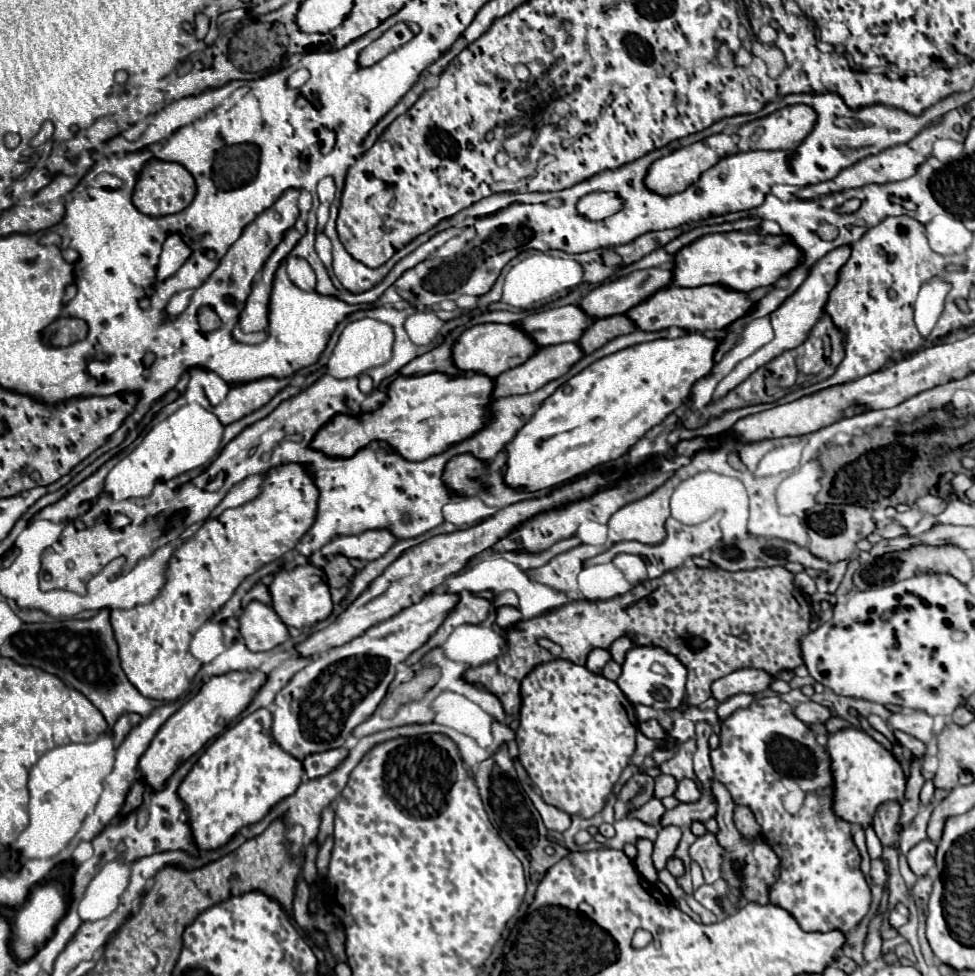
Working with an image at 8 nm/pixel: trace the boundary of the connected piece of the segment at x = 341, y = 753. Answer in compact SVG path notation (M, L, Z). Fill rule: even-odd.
M343 747L333 749L333 751L315 753L315 755L307 755L307 757L303 759L305 775L307 775L309 779L327 775L329 771L333 771L333 767L337 767L337 763L341 763L341 759L345 759L345 755L347 755L347 749L343 749Z

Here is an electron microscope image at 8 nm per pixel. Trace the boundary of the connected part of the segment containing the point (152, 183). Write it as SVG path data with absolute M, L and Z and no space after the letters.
M153 159L143 167L143 171L137 179L135 193L133 193L133 203L141 213L151 215L151 217L161 217L161 215L171 215L171 213L183 211L193 201L195 191L197 191L195 179L183 165Z

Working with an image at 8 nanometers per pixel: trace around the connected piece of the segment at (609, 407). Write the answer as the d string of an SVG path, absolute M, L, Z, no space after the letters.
M687 333L677 339L657 339L641 345L621 349L613 355L591 363L587 369L563 383L537 413L517 431L517 435L505 445L507 451L507 473L505 483L511 489L539 491L545 487L555 487L585 475L609 461L623 457L633 443L637 443L649 429L661 425L667 415L681 407L689 395L691 387L707 377L715 367L713 355L719 347L719 339L707 337L703 333Z

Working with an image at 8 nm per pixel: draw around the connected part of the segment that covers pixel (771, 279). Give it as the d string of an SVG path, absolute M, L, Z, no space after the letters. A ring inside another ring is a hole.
M729 231L713 233L683 247L675 257L673 285L699 287L699 285L725 285L735 291L753 291L757 287L773 285L779 277L789 275L803 263L803 251L787 235L763 235L757 231Z

